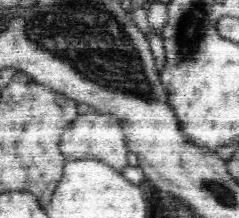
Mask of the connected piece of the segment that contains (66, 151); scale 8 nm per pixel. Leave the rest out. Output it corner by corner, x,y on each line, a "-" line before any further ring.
92,110
85,114
78,114
64,130
60,149
66,161
89,157
105,162
118,172
123,172
123,169
128,166
129,149
121,122
115,116

